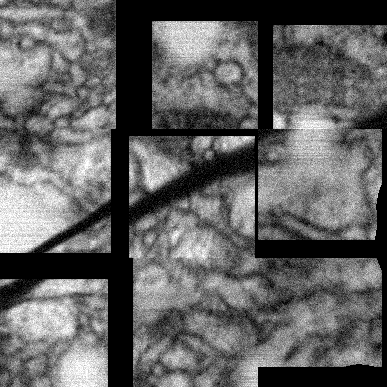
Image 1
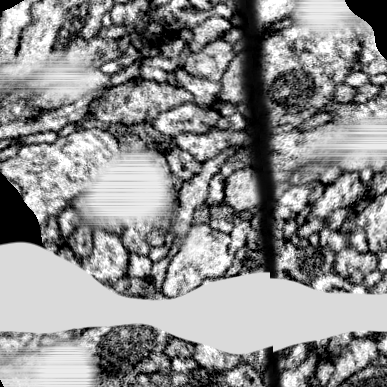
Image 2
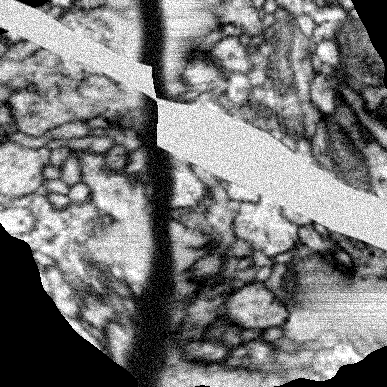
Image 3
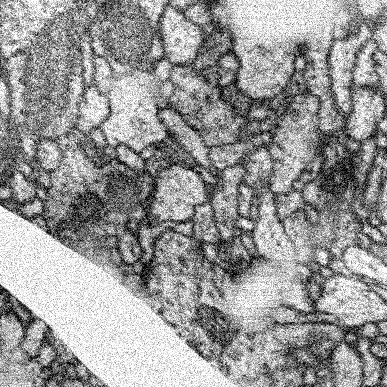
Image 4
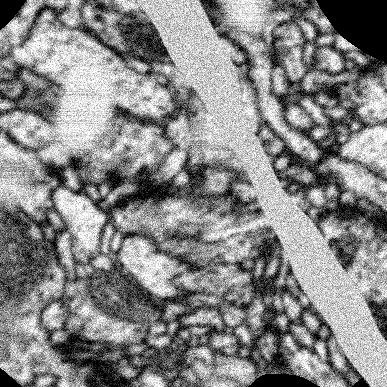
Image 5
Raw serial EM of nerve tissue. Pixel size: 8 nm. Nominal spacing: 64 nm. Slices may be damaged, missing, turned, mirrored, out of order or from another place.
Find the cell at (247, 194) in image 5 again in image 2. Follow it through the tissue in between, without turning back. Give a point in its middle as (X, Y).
(234, 121)

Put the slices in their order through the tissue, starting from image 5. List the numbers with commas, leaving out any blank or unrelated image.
5, 1, 2, 4, 3

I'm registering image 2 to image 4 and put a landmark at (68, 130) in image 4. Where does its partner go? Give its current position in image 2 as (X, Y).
(243, 375)

